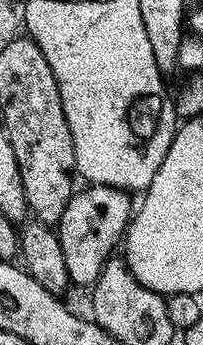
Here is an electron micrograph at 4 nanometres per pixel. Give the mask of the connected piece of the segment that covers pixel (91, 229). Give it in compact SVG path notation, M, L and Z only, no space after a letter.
M90 186L76 192L65 209L57 226L60 247L69 269L69 275L76 286L94 286L100 271L110 260L117 245L122 244L133 219L130 194L126 190Z

